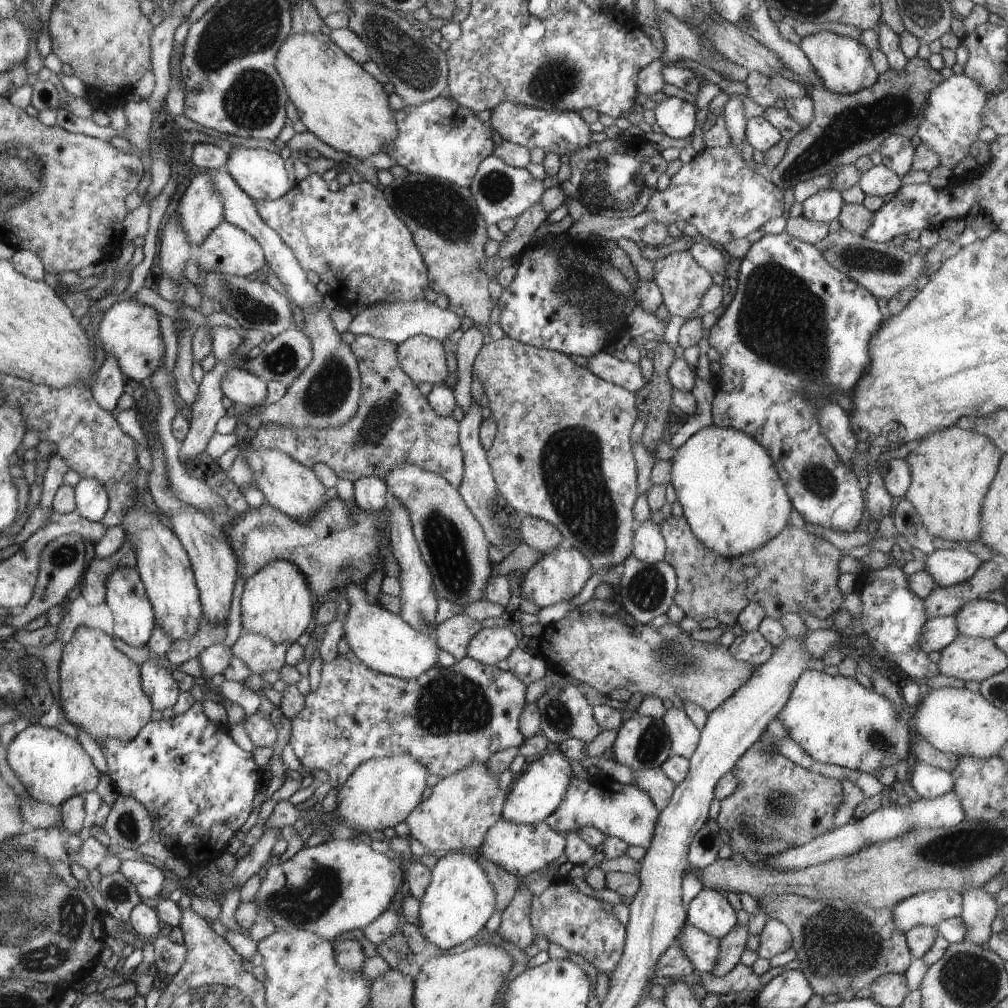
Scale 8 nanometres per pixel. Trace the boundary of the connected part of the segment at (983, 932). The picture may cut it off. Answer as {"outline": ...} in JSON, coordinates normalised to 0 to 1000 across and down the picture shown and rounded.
{"outline":[[[966,880],[955,889],[955,903],[951,911],[954,911],[960,927],[957,935],[974,938],[980,936],[983,929],[983,918],[992,905],[986,887],[974,885],[973,880]]]}

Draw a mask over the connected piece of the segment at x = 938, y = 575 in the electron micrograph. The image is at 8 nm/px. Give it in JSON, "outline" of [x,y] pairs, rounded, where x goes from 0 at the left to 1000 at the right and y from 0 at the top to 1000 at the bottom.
{"outline":[[[954,541],[948,542],[946,546],[927,546],[918,554],[918,567],[929,575],[929,581],[936,583],[961,575],[976,560],[967,548]]]}

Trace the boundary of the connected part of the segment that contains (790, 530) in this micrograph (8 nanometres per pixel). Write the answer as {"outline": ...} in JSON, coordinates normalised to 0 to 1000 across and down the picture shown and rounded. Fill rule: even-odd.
{"outline":[[[665,512],[656,521],[657,532],[661,538],[661,551],[659,557],[669,563],[672,572],[672,585],[669,591],[669,599],[679,606],[683,613],[692,618],[710,613],[714,619],[727,622],[731,618],[732,609],[746,597],[754,597],[762,613],[774,616],[774,613],[782,607],[794,607],[802,605],[806,611],[819,615],[823,609],[833,605],[838,594],[837,589],[831,583],[831,573],[834,568],[831,565],[831,558],[836,554],[835,548],[820,538],[818,535],[804,530],[798,524],[790,524],[786,520],[780,520],[772,532],[768,532],[764,538],[756,540],[744,550],[736,552],[714,552],[700,544],[700,540],[692,538],[688,532],[685,520],[679,512]]]}

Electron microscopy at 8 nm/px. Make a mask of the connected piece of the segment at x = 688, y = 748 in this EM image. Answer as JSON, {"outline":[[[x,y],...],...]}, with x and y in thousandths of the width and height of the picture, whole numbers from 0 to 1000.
{"outline":[[[675,702],[660,704],[658,716],[667,736],[665,749],[677,750],[684,754],[694,735],[695,724],[687,718],[683,708]]]}

